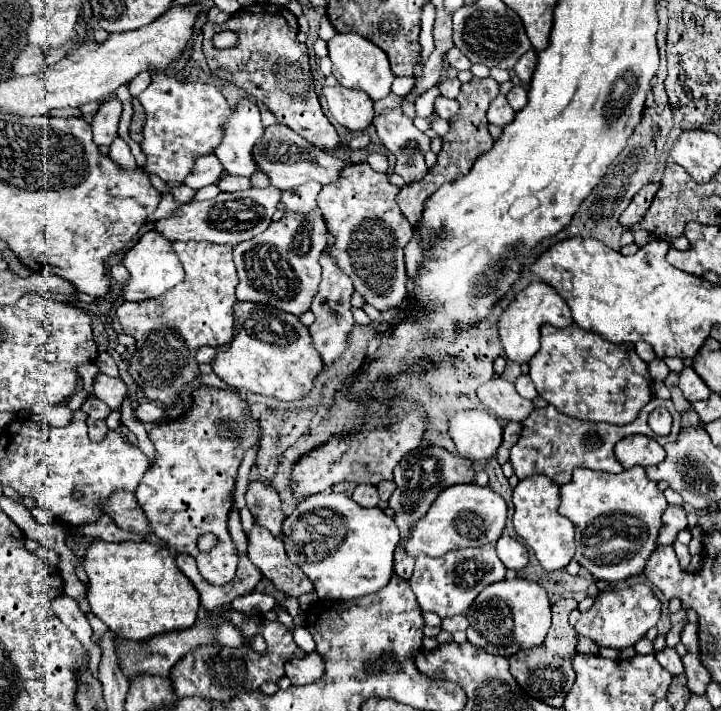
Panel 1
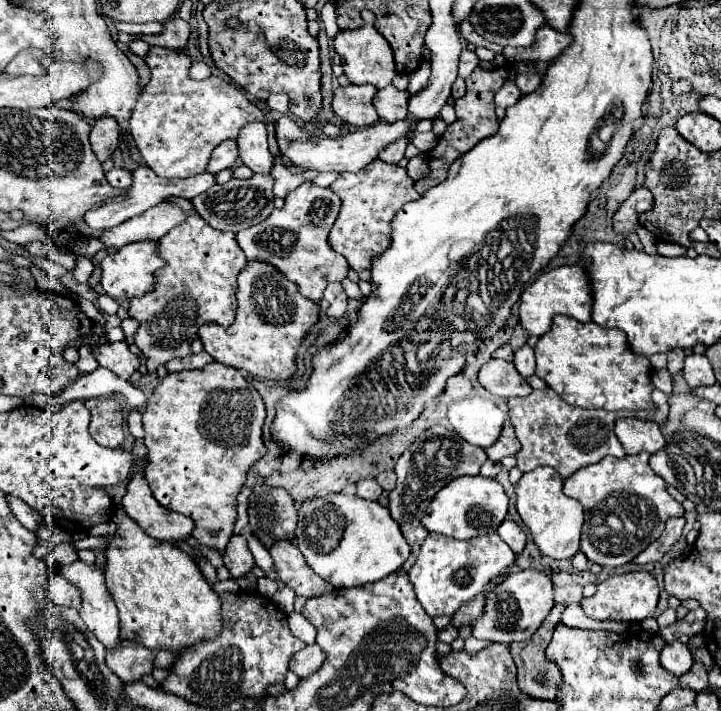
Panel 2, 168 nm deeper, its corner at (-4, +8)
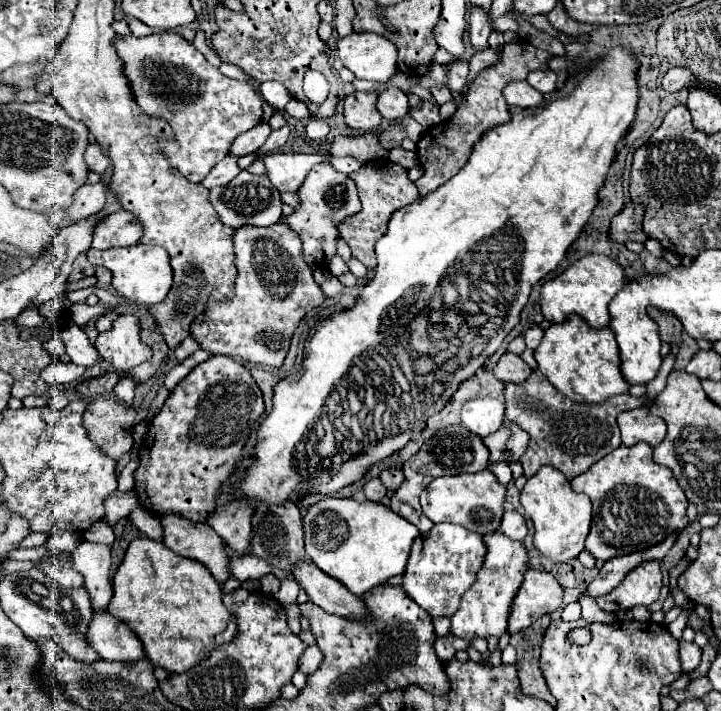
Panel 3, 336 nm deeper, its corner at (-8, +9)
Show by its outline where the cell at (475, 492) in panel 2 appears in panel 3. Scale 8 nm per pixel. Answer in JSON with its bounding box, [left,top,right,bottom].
[421,470,507,534]

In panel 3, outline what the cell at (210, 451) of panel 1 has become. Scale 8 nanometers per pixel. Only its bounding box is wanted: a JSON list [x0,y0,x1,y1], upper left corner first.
[135,356,263,522]

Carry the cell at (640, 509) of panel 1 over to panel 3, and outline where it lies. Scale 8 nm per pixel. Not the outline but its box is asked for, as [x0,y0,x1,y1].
[571,442,689,560]

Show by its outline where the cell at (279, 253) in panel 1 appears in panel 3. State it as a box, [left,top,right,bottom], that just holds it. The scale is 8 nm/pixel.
[281,164,361,270]

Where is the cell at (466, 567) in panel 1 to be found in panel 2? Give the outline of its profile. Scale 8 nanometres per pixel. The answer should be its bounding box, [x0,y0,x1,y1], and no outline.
[409,533,513,617]

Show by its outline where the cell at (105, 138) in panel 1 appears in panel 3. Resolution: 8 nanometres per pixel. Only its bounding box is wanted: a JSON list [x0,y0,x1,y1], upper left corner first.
[85,142,111,172]

